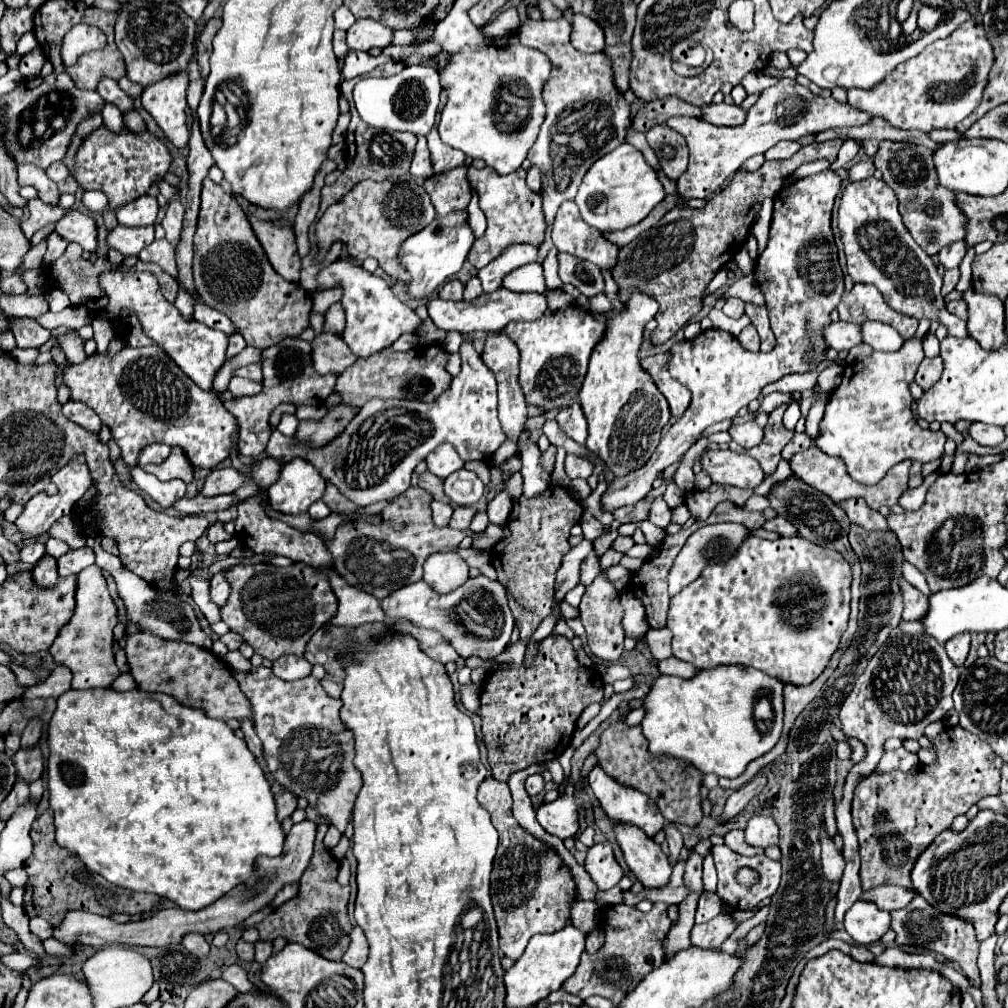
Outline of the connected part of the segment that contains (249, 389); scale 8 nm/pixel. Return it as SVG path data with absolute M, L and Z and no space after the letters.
M231 378L229 392L235 396L249 396L249 394L261 392L261 384L253 380L245 380L245 378Z

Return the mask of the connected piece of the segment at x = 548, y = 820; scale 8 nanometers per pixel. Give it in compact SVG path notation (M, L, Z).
M569 777L565 794L551 804L543 804L537 810L537 822L553 836L565 840L575 838L579 832L579 808L573 797L574 784Z

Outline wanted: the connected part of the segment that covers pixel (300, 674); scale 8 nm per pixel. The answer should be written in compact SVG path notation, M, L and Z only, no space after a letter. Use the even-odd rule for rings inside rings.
M281 656L279 660L273 662L273 674L287 682L301 680L301 678L309 676L311 670L313 670L313 666L301 656Z

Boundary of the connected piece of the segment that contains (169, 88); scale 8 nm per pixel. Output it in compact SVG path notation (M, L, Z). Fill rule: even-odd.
M177 72L161 82L151 84L143 92L143 108L155 118L163 134L177 146L185 148L189 140L189 128L185 124L185 92L187 92L187 72Z

